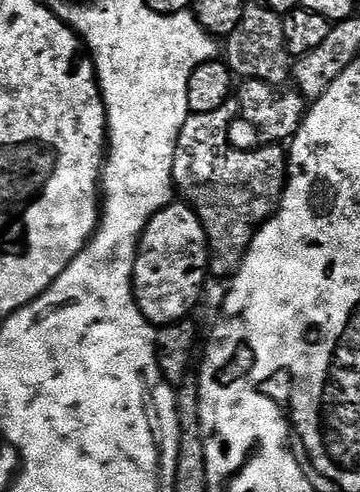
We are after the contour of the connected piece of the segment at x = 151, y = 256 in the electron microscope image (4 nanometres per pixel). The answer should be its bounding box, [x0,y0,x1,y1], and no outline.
[134,202,209,326]

